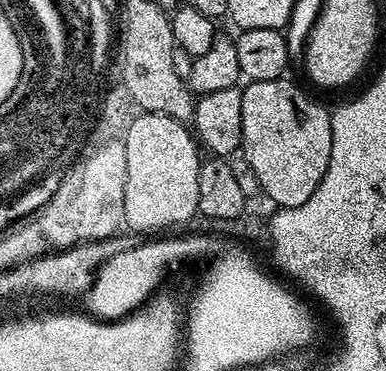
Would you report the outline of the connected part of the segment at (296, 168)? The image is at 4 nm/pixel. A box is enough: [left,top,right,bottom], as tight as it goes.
[242,79,332,209]

